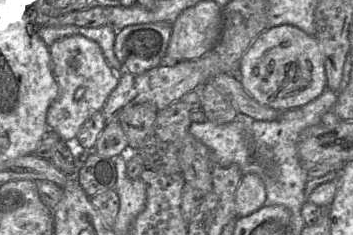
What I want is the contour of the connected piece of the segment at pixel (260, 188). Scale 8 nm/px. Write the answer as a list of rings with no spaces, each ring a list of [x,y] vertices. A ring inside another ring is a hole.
[[[253,173],[242,177],[235,194],[237,217],[249,216],[266,203],[266,188],[262,178]]]

